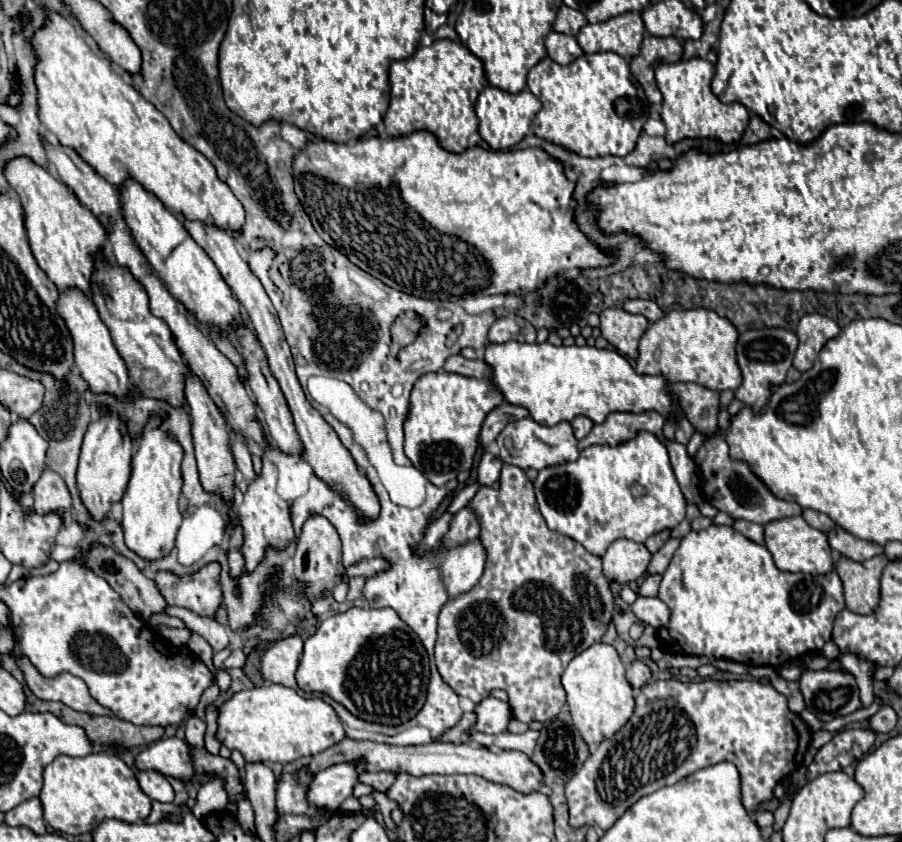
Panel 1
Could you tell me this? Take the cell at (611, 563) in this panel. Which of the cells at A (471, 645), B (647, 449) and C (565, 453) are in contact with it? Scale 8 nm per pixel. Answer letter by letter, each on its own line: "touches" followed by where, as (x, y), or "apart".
A: touches (607, 576)
B: touches (618, 539)
C: apart

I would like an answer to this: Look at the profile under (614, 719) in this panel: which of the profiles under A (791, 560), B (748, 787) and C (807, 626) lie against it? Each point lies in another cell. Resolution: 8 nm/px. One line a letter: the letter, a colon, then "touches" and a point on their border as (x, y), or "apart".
A: apart
B: touches (621, 726)
C: apart

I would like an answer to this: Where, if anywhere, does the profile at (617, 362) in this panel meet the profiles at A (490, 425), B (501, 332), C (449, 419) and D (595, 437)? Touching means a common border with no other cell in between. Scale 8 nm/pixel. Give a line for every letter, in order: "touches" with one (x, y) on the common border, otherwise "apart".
A: touches (518, 405)
B: touches (511, 340)
C: touches (497, 388)
D: touches (634, 412)

